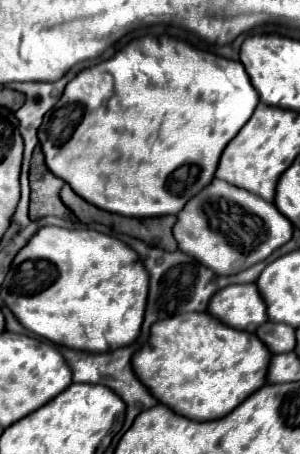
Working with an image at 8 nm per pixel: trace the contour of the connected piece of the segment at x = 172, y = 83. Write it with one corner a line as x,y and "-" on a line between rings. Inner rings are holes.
146,35
143,38
134,38
131,43
121,48
115,57
111,57
99,65
83,69
81,73
75,75
75,79
69,81
61,101
45,115
45,121
39,129
39,143
43,147
45,161
47,161
47,167
51,169
51,173
61,177
65,183
71,185
71,189
79,197
85,197
85,201
97,205
99,209
119,213
125,217
175,215
183,209
183,205
185,205
185,201
189,201
189,197
195,197
215,177
215,169
217,169
217,163
219,163
219,157
221,157
225,145
249,121
257,103
259,103
257,91
253,89
249,75
245,73
245,69
239,61
231,61
231,59
213,55
209,51
201,51
201,49
197,49
185,41
173,39
173,37
160,36
154,39
152,35

